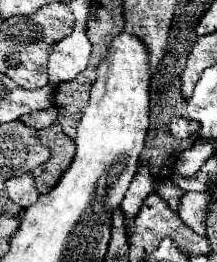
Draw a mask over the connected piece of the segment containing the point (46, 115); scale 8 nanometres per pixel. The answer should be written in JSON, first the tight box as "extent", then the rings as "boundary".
{"extent":[20,106,56,128],"boundary":[[[52,106],[50,110],[42,110],[42,112],[30,112],[26,116],[20,118],[22,122],[26,122],[26,126],[36,124],[36,128],[46,128],[56,120],[56,108]]]}

